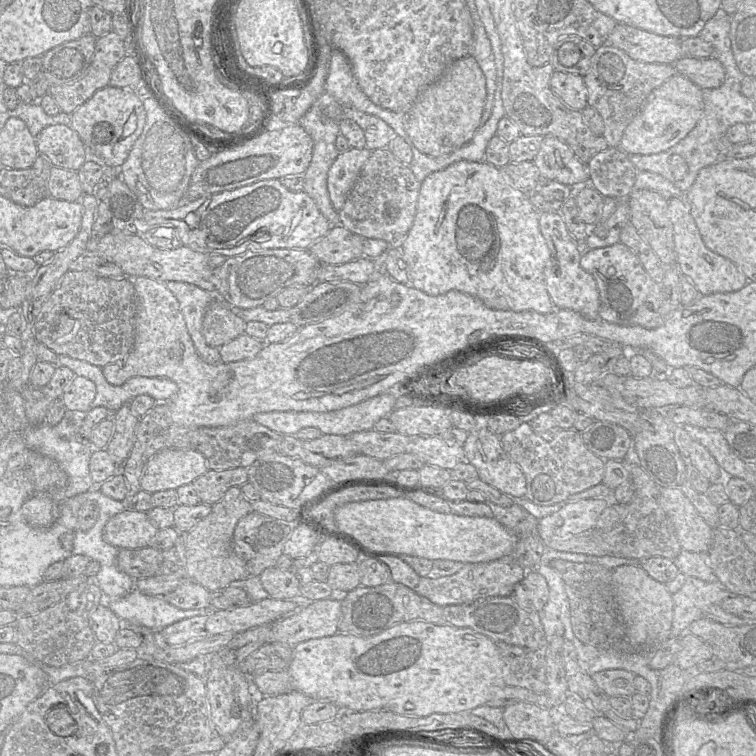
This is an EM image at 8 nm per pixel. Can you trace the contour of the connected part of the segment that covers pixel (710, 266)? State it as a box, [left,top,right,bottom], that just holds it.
[668,195,748,295]

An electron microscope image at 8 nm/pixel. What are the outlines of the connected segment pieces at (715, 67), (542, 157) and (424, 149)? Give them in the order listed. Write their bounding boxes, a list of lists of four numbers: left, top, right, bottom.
[[674,56,725,89],[533,136,589,189],[404,56,486,157]]

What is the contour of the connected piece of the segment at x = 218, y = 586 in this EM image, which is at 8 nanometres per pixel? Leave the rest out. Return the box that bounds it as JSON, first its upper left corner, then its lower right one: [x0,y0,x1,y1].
[182,487,252,591]

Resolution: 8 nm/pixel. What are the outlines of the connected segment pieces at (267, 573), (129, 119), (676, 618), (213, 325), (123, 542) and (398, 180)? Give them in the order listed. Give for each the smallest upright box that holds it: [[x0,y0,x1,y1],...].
[[259,567,300,600],[70,85,146,176],[670,576,737,637],[202,297,246,348],[103,509,159,549],[338,148,421,248]]

